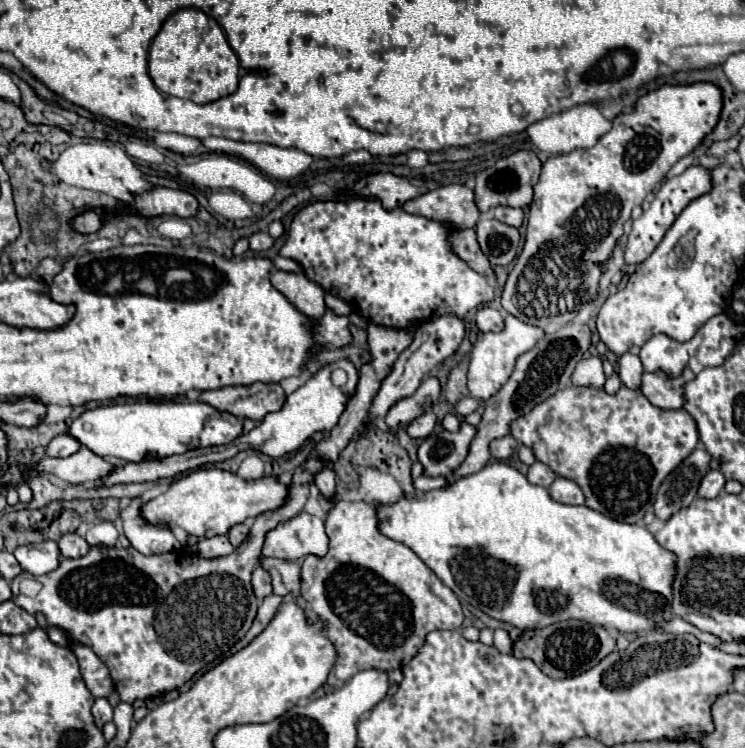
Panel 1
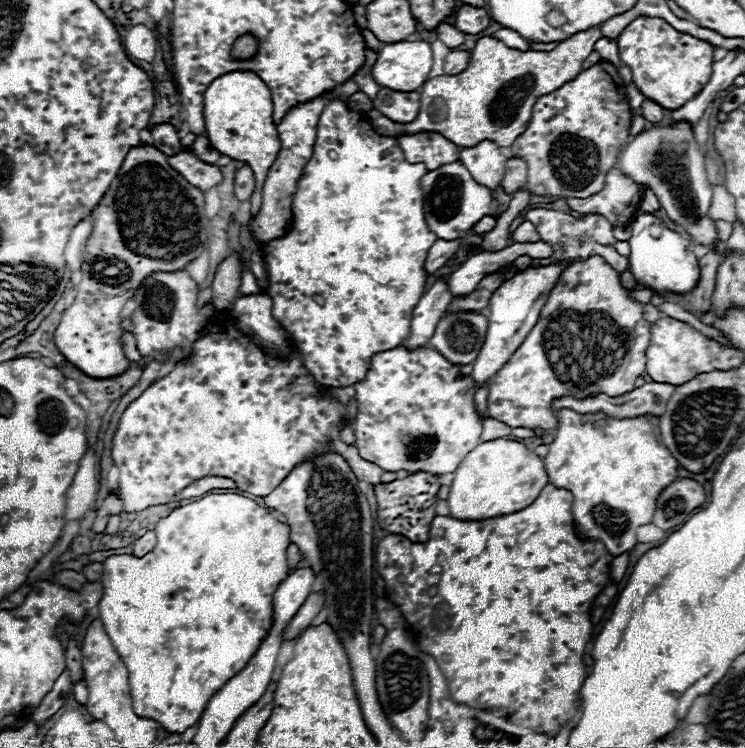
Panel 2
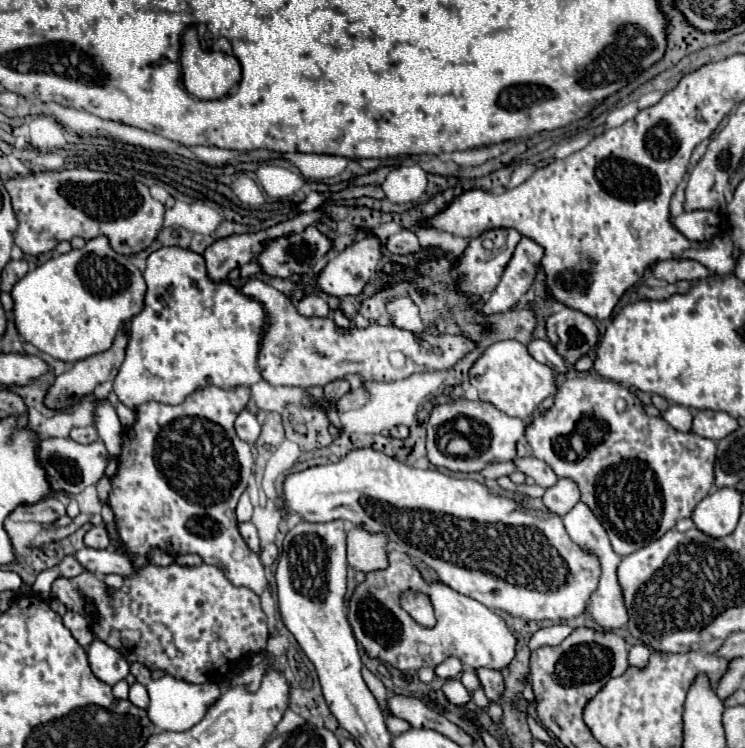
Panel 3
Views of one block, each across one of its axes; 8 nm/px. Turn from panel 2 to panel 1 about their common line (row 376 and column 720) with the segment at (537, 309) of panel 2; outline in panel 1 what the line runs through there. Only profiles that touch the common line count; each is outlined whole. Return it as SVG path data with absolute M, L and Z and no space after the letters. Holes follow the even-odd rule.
M708 470L708 474L702 478L700 488L698 488L698 496L700 498L712 498L718 496L724 488L724 476L720 470Z

